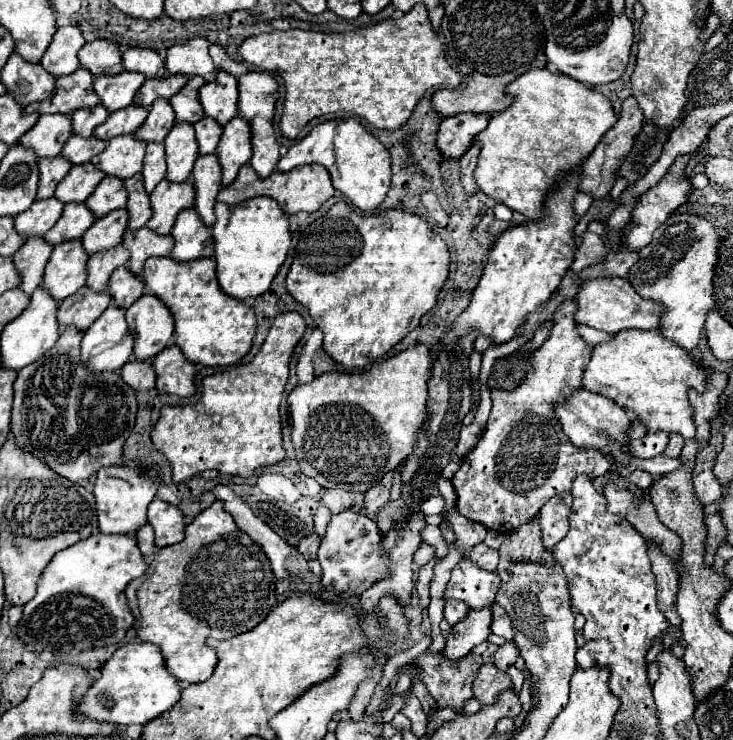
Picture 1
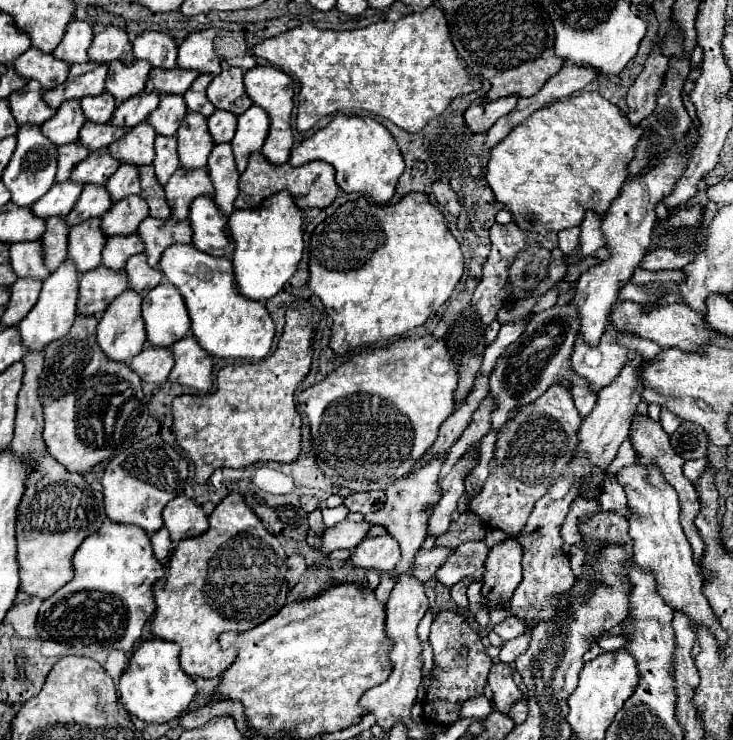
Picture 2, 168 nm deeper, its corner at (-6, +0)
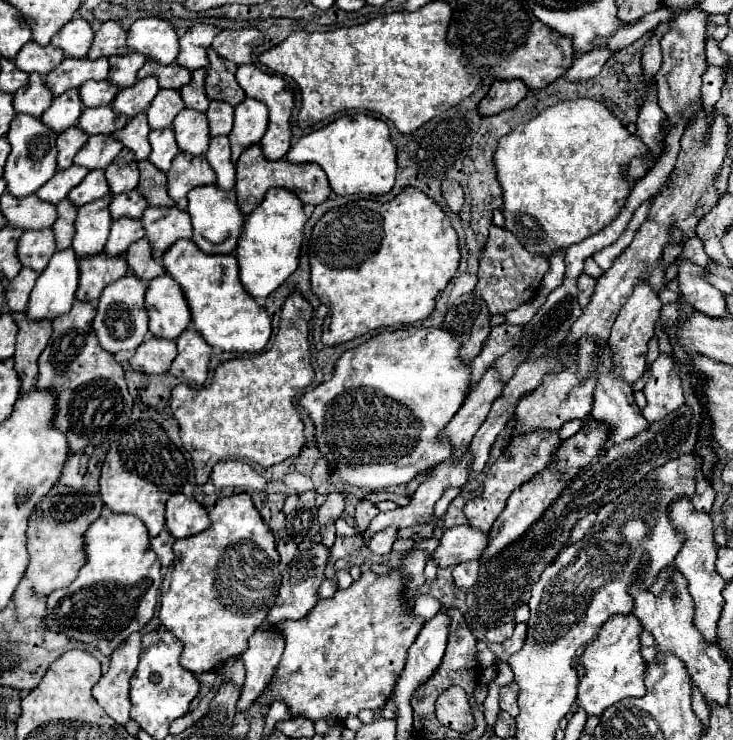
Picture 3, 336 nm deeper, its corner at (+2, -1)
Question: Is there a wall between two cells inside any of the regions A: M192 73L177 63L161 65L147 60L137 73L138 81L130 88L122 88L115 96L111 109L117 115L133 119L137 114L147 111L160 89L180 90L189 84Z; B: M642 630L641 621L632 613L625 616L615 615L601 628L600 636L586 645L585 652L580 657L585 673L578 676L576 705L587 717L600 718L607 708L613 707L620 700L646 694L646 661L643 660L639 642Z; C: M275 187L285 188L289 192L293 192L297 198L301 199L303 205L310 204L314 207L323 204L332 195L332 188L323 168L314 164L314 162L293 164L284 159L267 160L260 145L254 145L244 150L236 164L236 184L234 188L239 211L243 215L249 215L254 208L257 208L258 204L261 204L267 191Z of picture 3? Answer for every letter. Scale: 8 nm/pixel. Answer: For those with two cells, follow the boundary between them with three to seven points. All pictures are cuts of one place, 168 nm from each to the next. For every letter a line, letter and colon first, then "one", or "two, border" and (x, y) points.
A: two, border (138, 80), (152, 75), (160, 88)
B: one
C: one

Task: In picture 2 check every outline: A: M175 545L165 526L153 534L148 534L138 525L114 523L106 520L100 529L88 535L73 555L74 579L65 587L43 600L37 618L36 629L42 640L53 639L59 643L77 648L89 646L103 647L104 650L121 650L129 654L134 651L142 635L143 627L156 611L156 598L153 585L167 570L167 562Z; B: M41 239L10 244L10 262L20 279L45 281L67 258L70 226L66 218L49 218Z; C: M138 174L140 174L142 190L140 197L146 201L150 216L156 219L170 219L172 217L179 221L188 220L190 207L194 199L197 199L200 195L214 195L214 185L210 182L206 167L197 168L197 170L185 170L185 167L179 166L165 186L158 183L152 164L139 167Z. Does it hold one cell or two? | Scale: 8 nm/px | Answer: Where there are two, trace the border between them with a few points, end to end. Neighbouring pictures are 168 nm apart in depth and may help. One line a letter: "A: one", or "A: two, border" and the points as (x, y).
A: two, border (150, 534), (149, 539), (153, 554), (166, 565)
B: two, border (40, 239), (44, 265), (50, 271)
C: two, border (164, 186), (163, 189), (170, 207), (171, 216)

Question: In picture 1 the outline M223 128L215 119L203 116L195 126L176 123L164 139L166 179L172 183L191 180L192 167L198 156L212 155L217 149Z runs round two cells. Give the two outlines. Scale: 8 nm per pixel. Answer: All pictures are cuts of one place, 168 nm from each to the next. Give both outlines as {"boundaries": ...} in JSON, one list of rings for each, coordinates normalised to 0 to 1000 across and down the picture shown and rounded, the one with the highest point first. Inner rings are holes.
{"boundaries":[[[[277,157],[265,170],[265,180],[270,193],[273,211],[289,209],[296,201],[304,173],[295,166],[293,161]]],[[[240,166],[224,188],[226,207],[226,242],[235,247],[261,243],[262,226],[273,211],[265,170]]]]}

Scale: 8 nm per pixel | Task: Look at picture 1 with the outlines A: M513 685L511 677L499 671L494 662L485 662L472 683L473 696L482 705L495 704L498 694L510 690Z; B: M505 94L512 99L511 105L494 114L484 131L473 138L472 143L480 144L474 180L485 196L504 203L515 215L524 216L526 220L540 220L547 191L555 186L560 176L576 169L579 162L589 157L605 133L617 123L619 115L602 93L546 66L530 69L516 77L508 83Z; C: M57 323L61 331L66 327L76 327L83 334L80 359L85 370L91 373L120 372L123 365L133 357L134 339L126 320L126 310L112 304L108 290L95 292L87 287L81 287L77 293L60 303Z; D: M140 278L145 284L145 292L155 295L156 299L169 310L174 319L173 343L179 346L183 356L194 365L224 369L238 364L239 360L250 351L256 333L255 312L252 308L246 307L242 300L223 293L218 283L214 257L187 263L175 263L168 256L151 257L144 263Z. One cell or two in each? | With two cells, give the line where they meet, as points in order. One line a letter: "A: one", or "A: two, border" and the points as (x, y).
A: one
B: one
C: two, border (111, 304), (96, 319), (83, 334)
D: one

